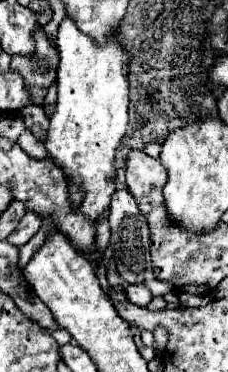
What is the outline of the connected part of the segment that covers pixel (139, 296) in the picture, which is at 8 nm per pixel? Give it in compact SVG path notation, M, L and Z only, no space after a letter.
M142 284L128 286L128 288L126 288L126 296L128 296L130 302L134 302L136 306L142 306L142 308L146 308L148 302L152 300L150 290L146 290L146 286L142 286Z

